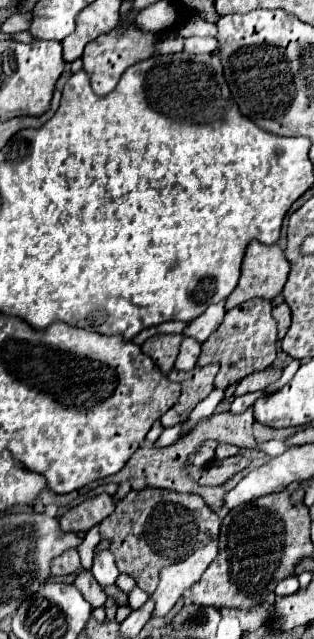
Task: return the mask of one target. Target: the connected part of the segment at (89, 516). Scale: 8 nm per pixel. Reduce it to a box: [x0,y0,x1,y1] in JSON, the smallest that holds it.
[61,494,115,534]

